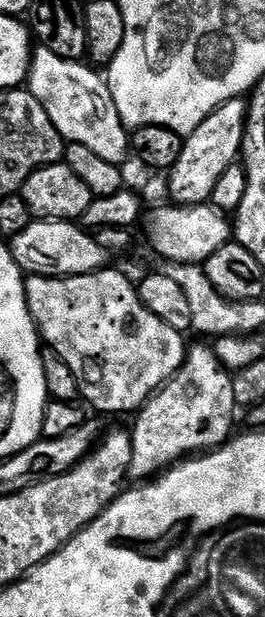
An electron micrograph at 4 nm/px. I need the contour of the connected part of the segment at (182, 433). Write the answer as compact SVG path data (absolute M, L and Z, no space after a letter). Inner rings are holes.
M196 344L187 349L180 369L135 413L128 471L133 481L151 481L193 454L221 447L233 435L232 419L238 405L234 402L232 377L216 356L215 347Z

